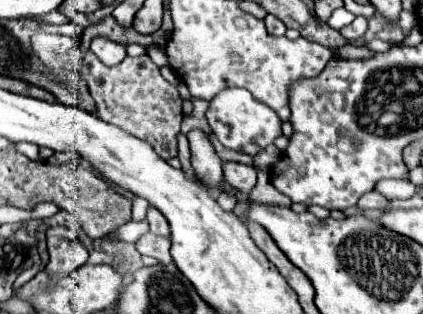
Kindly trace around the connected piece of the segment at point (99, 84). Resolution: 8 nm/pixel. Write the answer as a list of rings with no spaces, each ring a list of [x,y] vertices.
[[[87,51],[83,63],[85,71],[81,77],[95,101],[95,115],[111,125],[125,129],[129,135],[147,141],[165,161],[177,157],[177,135],[181,133],[183,99],[177,89],[161,77],[159,67],[151,61],[151,57],[125,57],[119,65],[107,67],[91,51]]]

